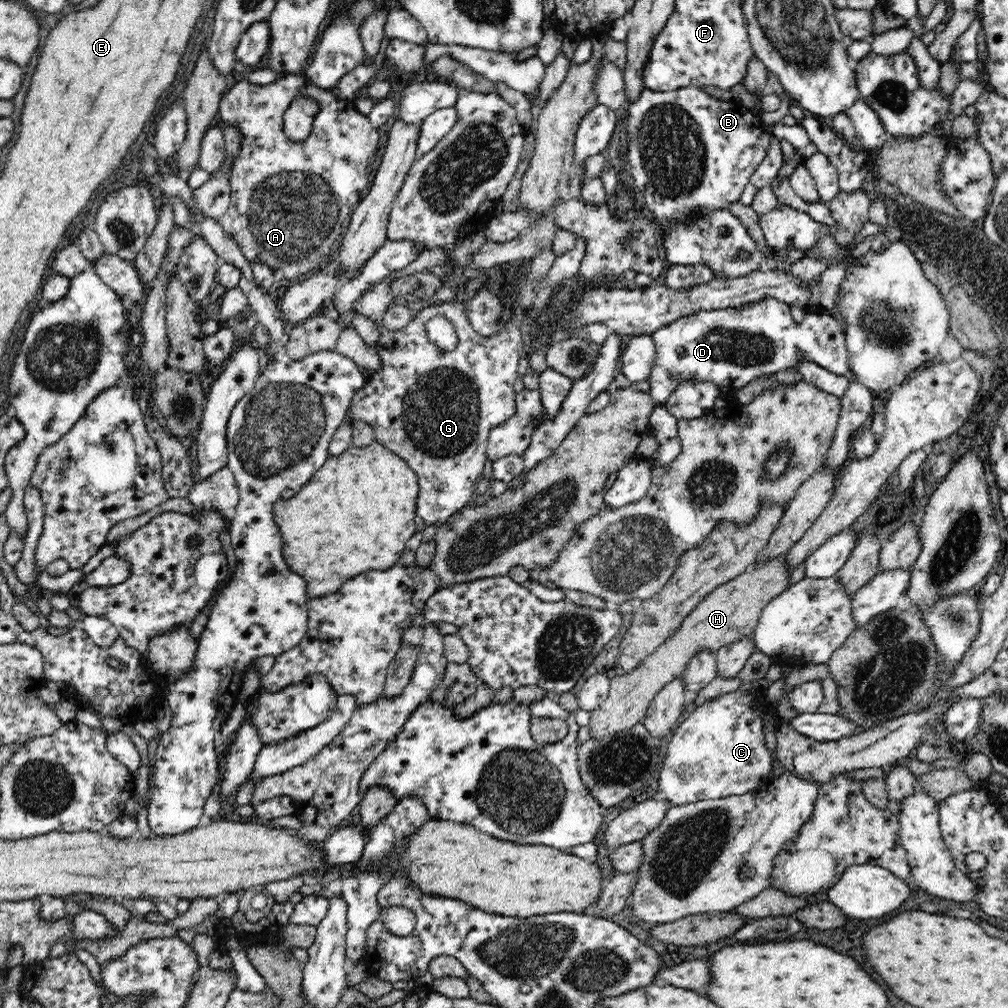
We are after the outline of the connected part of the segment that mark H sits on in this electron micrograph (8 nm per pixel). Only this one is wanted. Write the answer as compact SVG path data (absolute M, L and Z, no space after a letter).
M783 556L767 563L749 566L746 572L734 580L717 586L694 610L682 620L674 631L653 654L625 676L611 679L611 688L606 700L591 712L590 736L596 740L608 734L626 731L643 722L651 700L666 688L666 684L682 679L685 667L698 652L716 654L720 648L752 636L764 607L788 586L789 574Z

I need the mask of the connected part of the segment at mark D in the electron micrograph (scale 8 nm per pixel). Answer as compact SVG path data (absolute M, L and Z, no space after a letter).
M762 300L758 304L750 304L741 309L726 308L726 310L698 312L698 314L682 317L659 328L651 336L657 348L657 355L651 375L647 380L650 383L648 393L654 402L661 405L684 381L712 383L718 386L721 396L724 396L730 388L738 392L758 377L788 371L789 368L799 370L799 366L806 361L832 374L854 378L854 373L850 374L849 352L840 323L830 314L826 316L806 314L804 321L798 324L790 316L790 307L778 300Z

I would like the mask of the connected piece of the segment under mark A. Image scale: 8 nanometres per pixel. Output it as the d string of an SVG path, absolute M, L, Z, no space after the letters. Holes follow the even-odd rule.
M283 74L281 79L268 85L248 84L243 79L236 77L236 79L231 81L228 92L220 99L218 114L220 116L220 124L223 126L226 125L226 127L228 125L230 127L236 127L240 131L240 135L242 135L240 144L238 144L238 154L232 156L231 176L229 177L231 204L226 214L223 214L218 220L224 232L230 235L240 245L243 255L250 261L250 264L264 263L268 265L272 269L272 272L277 273L280 281L289 283L290 280L297 276L302 276L302 274L306 273L311 274L311 270L314 270L314 268L321 268L320 262L325 260L326 256L332 252L334 244L344 238L348 226L350 226L352 213L357 205L362 202L364 189L368 188L368 184L370 183L370 159L374 158L374 154L378 150L378 129L372 126L372 123L364 112L355 108L352 100L340 100L338 97L334 97L330 93L330 89L316 87L307 75ZM300 97L316 101L318 103L318 112L316 112L314 122L312 122L312 129L310 130L312 135L305 139L305 143L293 144L293 141L283 131L283 116L290 103L293 103L294 100Z

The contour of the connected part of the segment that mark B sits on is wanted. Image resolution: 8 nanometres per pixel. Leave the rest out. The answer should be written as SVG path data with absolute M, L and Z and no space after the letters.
M702 87L677 88L668 92L644 89L634 102L628 103L626 109L626 157L634 179L634 191L640 190L646 208L654 214L661 240L672 232L672 226L686 226L696 215L726 210L732 202L739 201L750 178L766 158L772 138L760 114L739 101L722 101L706 93Z

